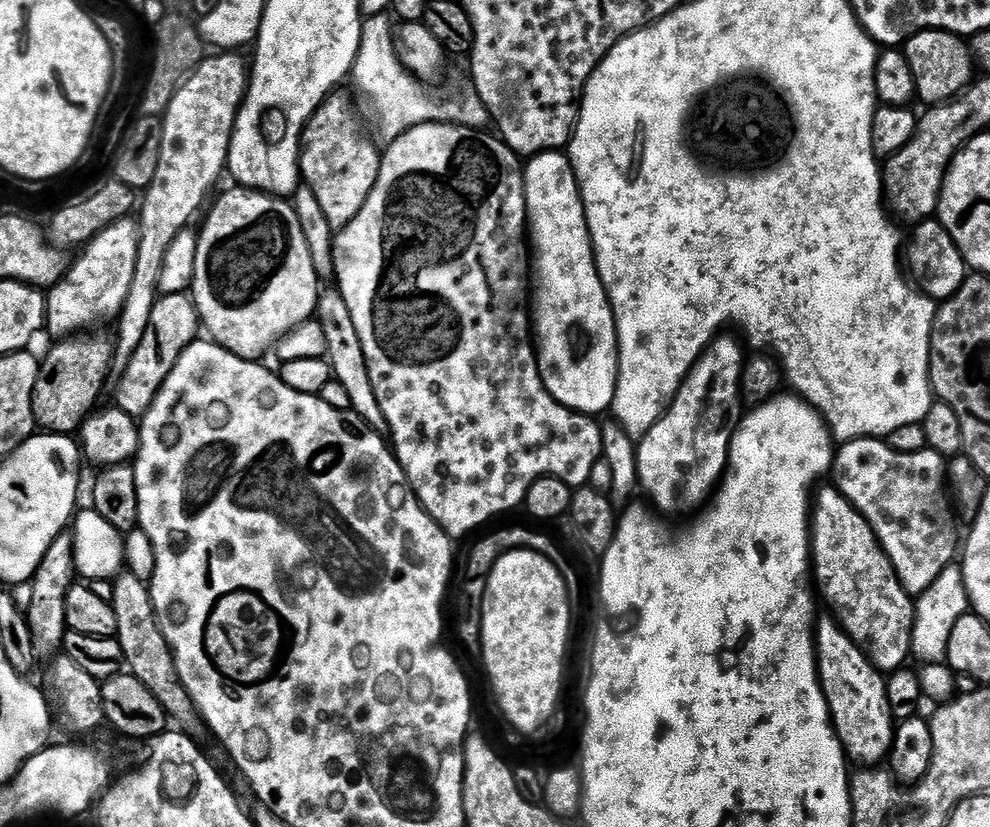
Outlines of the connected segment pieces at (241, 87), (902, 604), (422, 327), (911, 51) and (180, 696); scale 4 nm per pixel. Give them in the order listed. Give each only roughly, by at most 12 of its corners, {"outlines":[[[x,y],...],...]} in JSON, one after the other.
{"outlines":[[[250,68],[192,71],[162,117],[110,372],[130,366],[170,242],[228,167]],[[815,493],[814,584],[881,673],[909,663],[916,621],[870,522]],[[419,124],[335,233],[412,492],[459,538],[600,424],[540,377],[521,157]],[[918,32],[902,51],[917,97],[947,104],[973,83],[969,41]],[[130,571],[110,599],[127,671],[185,729],[196,703],[160,629],[151,587]]]}

